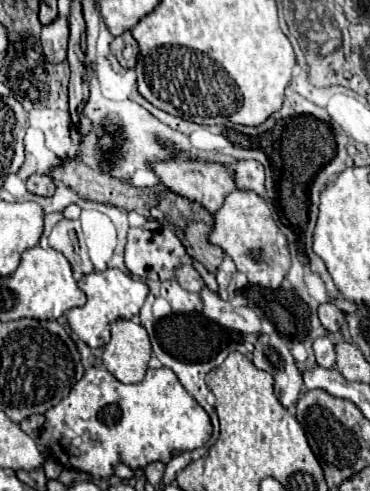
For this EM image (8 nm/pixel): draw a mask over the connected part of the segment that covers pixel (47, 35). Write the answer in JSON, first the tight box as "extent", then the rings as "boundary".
{"extent":[42,17,68,61],"boundary":[[[56,17],[52,23],[42,25],[42,47],[48,61],[66,61],[66,47],[68,47],[68,19]]]}

